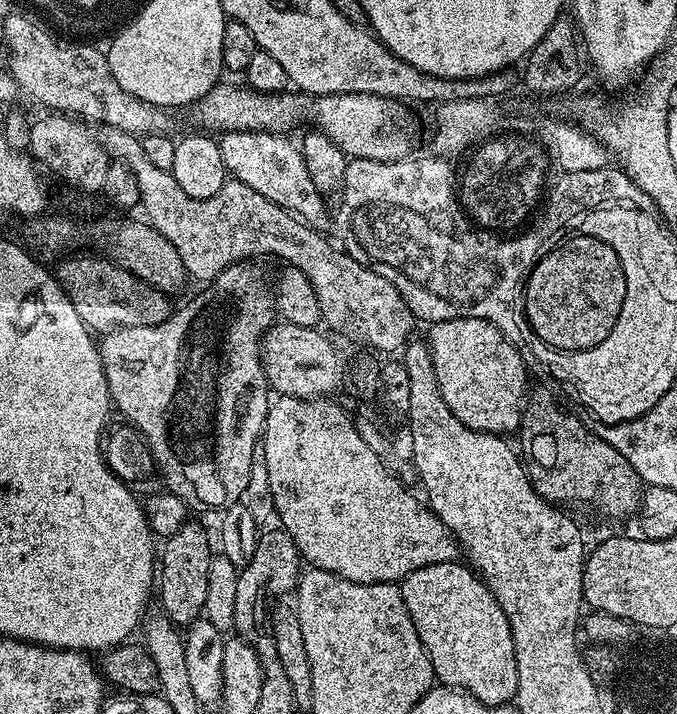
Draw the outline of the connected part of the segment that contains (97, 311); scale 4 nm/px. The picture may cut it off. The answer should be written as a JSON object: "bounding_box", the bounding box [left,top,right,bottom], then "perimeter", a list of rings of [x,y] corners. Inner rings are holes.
{"bounding_box":[54,254,170,330],"perimeter":[[[72,254],[67,258],[69,260],[64,260],[61,262],[57,268],[54,268],[54,275],[57,280],[59,280],[60,285],[62,286],[62,290],[66,295],[70,298],[70,302],[74,302],[74,310],[78,310],[78,318],[82,318],[82,322],[88,325],[89,329],[97,330],[96,328],[100,328],[99,330],[111,330],[113,328],[125,328],[125,326],[150,326],[151,324],[157,324],[158,322],[162,322],[163,320],[170,315],[170,307],[168,308],[168,300],[169,297],[165,295],[163,292],[159,292],[157,288],[152,288],[146,282],[142,282],[138,277],[134,274],[130,274],[125,268],[119,268],[117,264],[112,263],[111,260],[105,258],[100,254],[88,254],[92,256],[76,256],[80,254]]]}

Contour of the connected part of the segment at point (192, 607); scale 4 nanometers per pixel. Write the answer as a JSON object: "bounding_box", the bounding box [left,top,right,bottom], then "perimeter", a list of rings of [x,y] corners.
{"bounding_box":[158,522,214,626],"perimeter":[[[185,522],[173,536],[162,544],[162,555],[158,560],[158,596],[164,607],[163,615],[176,626],[187,626],[201,619],[206,602],[206,582],[210,579],[210,562],[214,555],[214,544],[208,541],[208,532],[200,524]]]}

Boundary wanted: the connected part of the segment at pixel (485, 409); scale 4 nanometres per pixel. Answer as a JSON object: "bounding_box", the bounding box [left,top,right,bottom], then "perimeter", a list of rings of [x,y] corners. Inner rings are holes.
{"bounding_box":[426,318,530,433],"perimeter":[[[478,318],[443,320],[427,330],[426,343],[438,378],[438,390],[442,390],[442,398],[454,418],[479,432],[515,433],[530,392],[528,368],[520,357],[523,356],[521,349],[510,343],[493,324]],[[456,390],[474,392],[474,398],[480,390],[480,400],[490,396],[490,402],[456,402]]]}

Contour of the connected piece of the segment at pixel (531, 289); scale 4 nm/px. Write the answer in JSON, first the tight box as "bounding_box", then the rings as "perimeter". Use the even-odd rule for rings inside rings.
{"bounding_box":[524,235,626,352],"perimeter":[[[575,235],[542,254],[525,284],[524,316],[529,329],[547,347],[564,352],[592,349],[602,342],[614,328],[626,292],[618,254],[601,239]]]}

